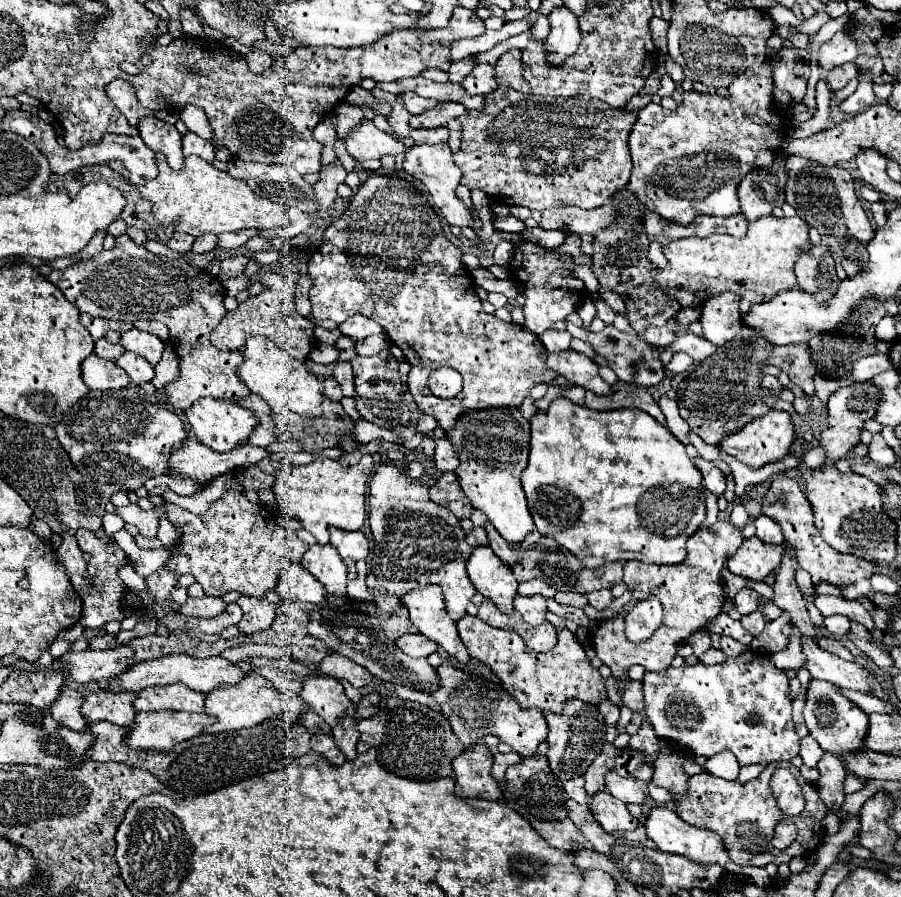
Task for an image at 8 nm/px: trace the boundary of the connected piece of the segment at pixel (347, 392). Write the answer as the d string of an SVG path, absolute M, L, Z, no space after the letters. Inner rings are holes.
M337 362L333 368L333 378L337 378L337 382L341 384L343 396L355 396L355 378L353 378L353 370L349 362Z

